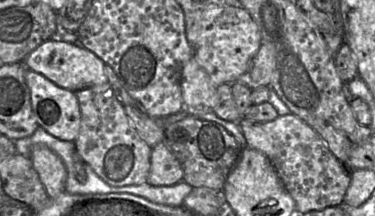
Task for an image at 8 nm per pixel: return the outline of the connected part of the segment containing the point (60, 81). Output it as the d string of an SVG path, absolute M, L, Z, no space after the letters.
M50 39L39 45L24 60L25 68L37 72L59 87L73 92L107 83L106 65L93 52L80 44L72 44L64 41Z

